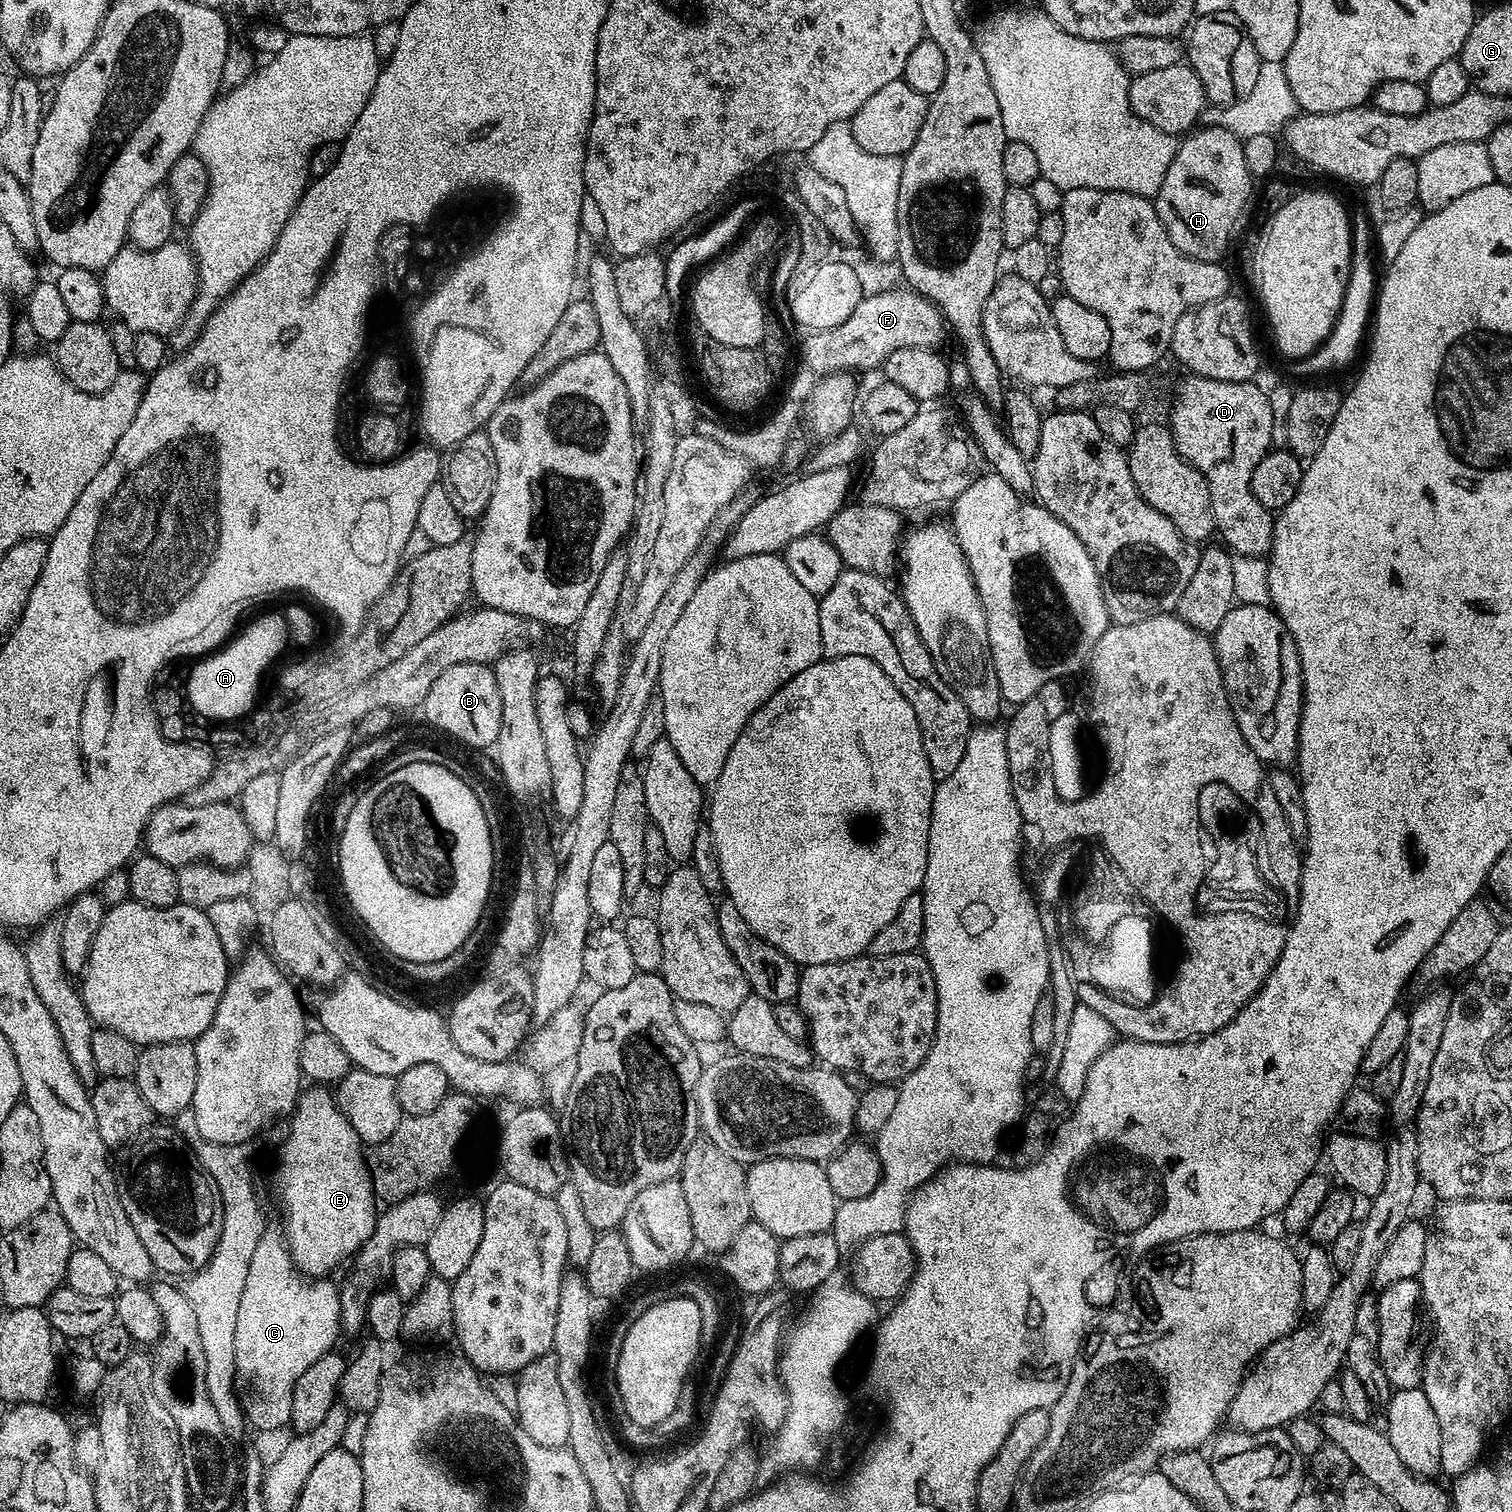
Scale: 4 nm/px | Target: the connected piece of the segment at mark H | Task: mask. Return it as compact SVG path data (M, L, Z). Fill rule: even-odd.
M1200 126L1179 141L1174 162L1154 198L1156 213L1174 246L1191 260L1223 261L1232 231L1252 196L1254 178L1246 170L1244 141L1230 130Z

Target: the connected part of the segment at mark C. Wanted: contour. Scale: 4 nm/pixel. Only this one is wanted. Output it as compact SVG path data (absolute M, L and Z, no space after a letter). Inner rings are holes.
M269 1227L260 1236L258 1246L250 1258L250 1274L246 1274L246 1286L242 1286L242 1302L238 1302L238 1326L234 1326L234 1354L236 1371L248 1379L246 1396L246 1420L249 1425L272 1432L285 1427L290 1418L292 1386L323 1352L335 1349L340 1330L340 1290L328 1278L305 1278L288 1253L284 1233L279 1227Z

